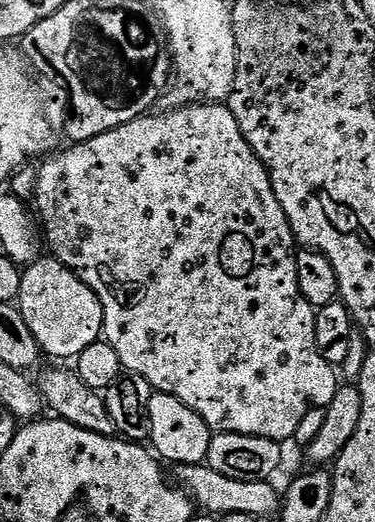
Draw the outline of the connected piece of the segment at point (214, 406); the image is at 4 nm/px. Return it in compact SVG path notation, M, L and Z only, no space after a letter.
M192 103L189 107L176 107L164 110L164 112L164 115L155 115L156 113L141 115L138 119L129 121L117 129L101 133L101 137L93 137L84 143L68 146L68 151L61 152L62 150L60 150L58 153L42 160L42 163L44 163L43 167L40 166L38 168L39 176L37 177L34 202L36 204L39 203L37 215L41 220L41 231L45 236L46 246L48 248L51 246L50 254L67 266L82 283L89 285L93 289L95 296L99 298L99 303L103 307L102 338L109 345L113 345L117 357L121 357L121 365L124 372L145 377L145 381L149 381L151 388L158 394L172 395L181 401L185 401L185 405L189 405L189 409L196 411L206 421L212 432L222 433L228 431L238 435L265 437L266 439L276 441L284 441L283 439L288 439L288 441L294 440L297 433L297 425L301 425L301 421L305 421L305 413L309 413L318 407L326 409L335 400L335 395L339 392L341 386L341 379L337 374L336 368L329 361L325 361L325 357L321 357L321 353L317 349L317 341L315 340L316 308L311 307L309 301L305 301L305 297L297 285L297 265L295 264L297 244L295 242L295 234L291 231L289 221L277 201L275 190L271 184L271 177L267 174L267 168L256 157L254 149L251 148L249 141L241 133L241 129L237 125L237 117L233 117L233 113L226 105L223 103Z

